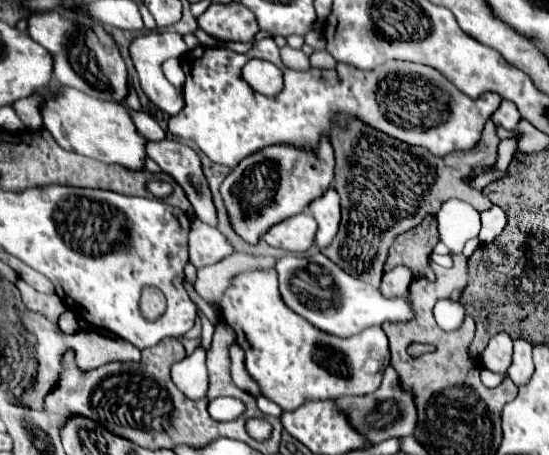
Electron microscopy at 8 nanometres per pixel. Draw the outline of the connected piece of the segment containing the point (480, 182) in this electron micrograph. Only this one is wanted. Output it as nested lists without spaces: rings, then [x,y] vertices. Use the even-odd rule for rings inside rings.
[[[508,170],[504,172],[495,171],[495,172],[485,173],[471,180],[471,185],[474,189],[482,191],[485,186],[492,183],[493,181],[506,177],[507,174]]]

